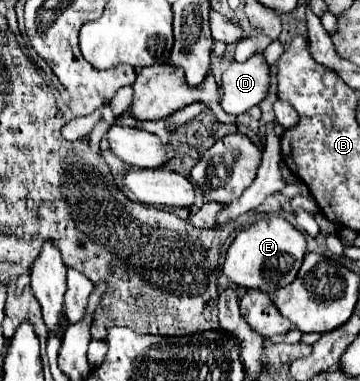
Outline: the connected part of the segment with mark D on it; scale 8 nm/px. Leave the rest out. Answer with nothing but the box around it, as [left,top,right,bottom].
[222,55,270,115]

